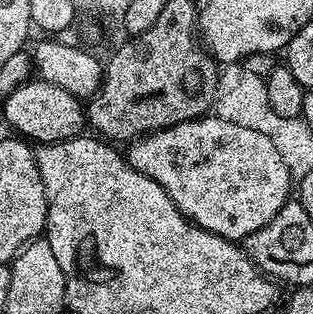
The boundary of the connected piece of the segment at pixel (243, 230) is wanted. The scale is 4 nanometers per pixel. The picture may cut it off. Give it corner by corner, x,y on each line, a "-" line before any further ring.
220,117
211,118
190,119
187,123
178,123
153,135
142,136
128,146
131,148
125,151
125,158
130,167
137,169
137,173
157,181
157,185
169,193
180,213
192,223
214,235
232,241
246,241
250,235
257,233
257,229
269,225
269,221
273,221
273,217
277,217
279,210
292,198
293,174
273,139
265,133
245,129

